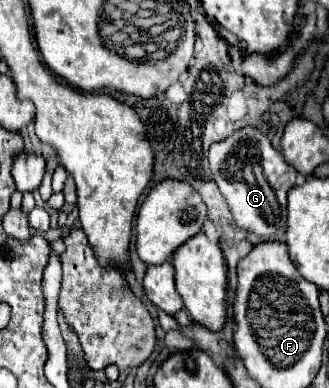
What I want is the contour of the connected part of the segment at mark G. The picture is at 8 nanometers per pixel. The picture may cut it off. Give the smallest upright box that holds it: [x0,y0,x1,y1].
[208,127,298,239]

